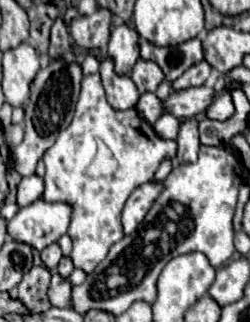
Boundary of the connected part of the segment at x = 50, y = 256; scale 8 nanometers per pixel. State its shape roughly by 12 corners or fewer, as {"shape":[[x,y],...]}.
{"shape":[[58,243],[42,251],[42,261],[50,271],[58,267],[62,259]]}

